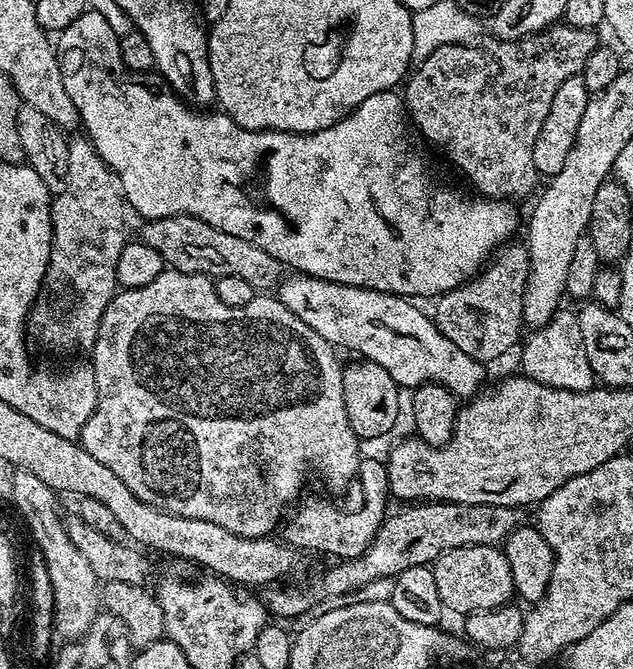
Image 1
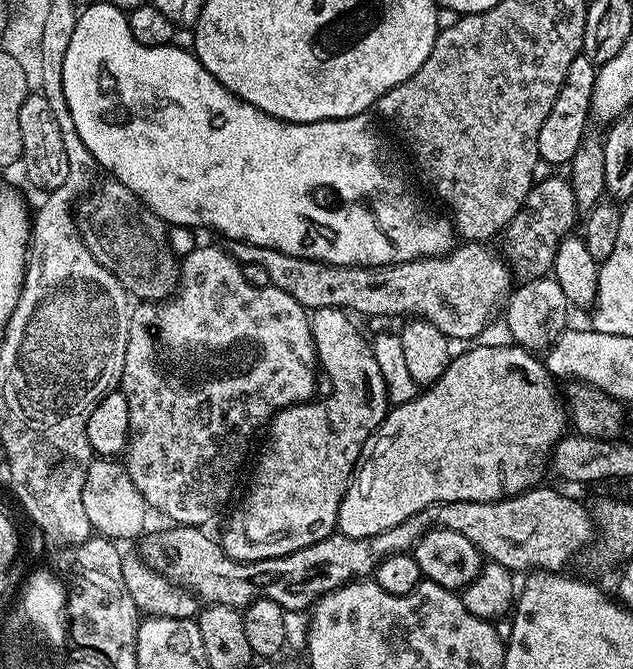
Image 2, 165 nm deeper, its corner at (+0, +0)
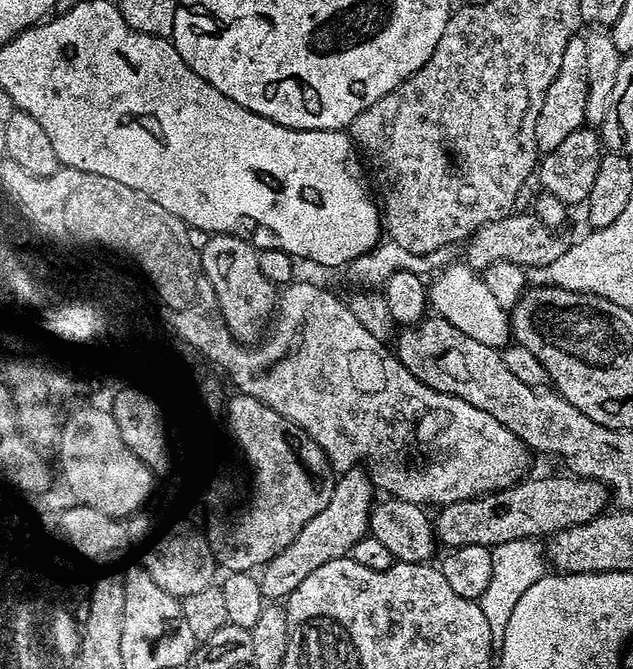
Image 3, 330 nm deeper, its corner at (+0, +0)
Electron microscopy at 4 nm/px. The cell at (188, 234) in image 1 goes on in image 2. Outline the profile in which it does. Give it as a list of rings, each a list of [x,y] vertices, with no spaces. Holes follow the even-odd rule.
[[[464,242],[453,247],[445,256],[428,256],[419,260],[388,264],[384,268],[355,268],[354,266],[337,266],[323,264],[317,260],[297,260],[295,256],[284,256],[282,262],[274,268],[274,284],[284,289],[299,302],[305,310],[320,307],[336,307],[357,312],[360,316],[404,316],[403,318],[419,318],[438,326],[449,341],[475,341],[480,331],[492,320],[496,307],[509,295],[514,284],[512,270],[508,261],[499,251],[496,252],[484,242]]]

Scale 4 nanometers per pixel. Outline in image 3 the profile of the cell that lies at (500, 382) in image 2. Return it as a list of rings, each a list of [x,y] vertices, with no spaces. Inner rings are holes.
[[[357,466],[343,473],[337,479],[330,502],[326,502],[326,510],[314,514],[314,518],[310,518],[310,522],[302,526],[302,534],[298,534],[298,538],[282,554],[264,565],[258,579],[265,601],[283,601],[309,574],[314,574],[318,566],[326,566],[326,562],[348,556],[354,545],[369,535],[370,517],[374,507],[374,480],[369,473],[367,476],[364,470]]]

